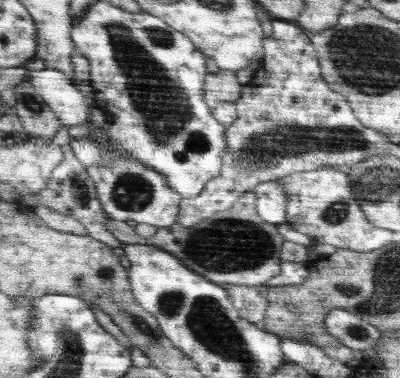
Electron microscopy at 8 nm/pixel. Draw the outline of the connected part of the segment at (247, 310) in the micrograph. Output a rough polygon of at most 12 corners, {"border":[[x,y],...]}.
{"border":[[224,285],[239,317],[261,326],[268,288]]}

